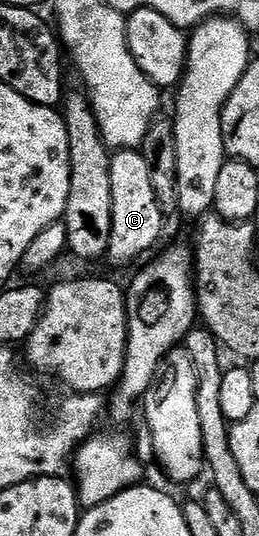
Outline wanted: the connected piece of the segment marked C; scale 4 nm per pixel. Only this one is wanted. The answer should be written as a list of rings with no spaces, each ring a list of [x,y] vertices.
[[[117,150],[110,158],[111,176],[111,238],[107,260],[113,264],[133,264],[140,256],[148,257],[161,231],[165,228],[166,213],[161,211],[151,186],[147,158],[139,150]]]

